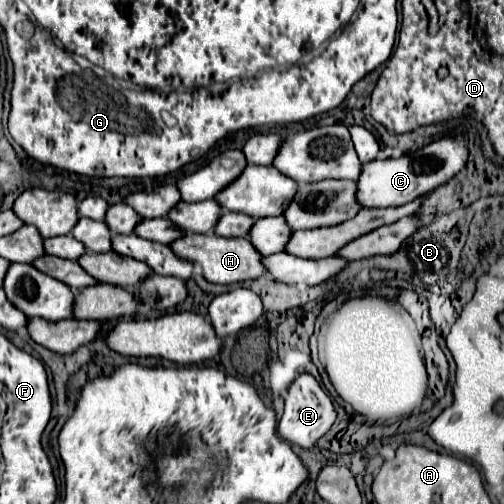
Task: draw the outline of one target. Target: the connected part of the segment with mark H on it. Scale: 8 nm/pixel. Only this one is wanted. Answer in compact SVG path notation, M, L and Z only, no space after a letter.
M188 234L184 240L176 240L176 244L170 246L172 250L180 252L182 258L200 264L204 278L214 284L234 284L266 274L266 266L262 262L264 256L254 248L248 238L224 238L220 234Z

